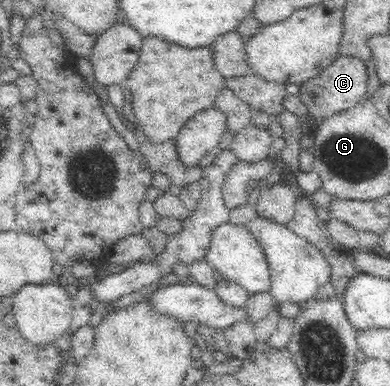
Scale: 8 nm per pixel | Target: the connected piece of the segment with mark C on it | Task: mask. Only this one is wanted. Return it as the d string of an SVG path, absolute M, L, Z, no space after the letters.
M339 54L336 60L327 66L320 74L302 82L299 92L299 98L306 104L309 114L319 122L329 114L356 106L363 96L366 96L368 90L368 70L366 62L360 56L352 54Z

